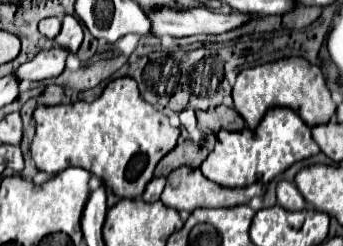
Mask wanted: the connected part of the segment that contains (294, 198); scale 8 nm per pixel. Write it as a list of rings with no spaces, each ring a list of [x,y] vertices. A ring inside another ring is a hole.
[[[279,181],[277,183],[277,203],[289,211],[301,211],[305,209],[305,199],[297,191],[297,187],[289,181]]]

